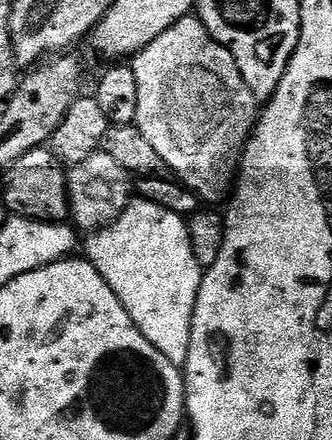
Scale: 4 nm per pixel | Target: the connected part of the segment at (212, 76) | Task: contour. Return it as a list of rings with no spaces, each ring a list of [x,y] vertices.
[[[198,17],[179,19],[177,25],[165,29],[157,41],[153,41],[134,56],[130,64],[137,77],[137,117],[134,124],[145,133],[145,138],[165,161],[168,172],[179,182],[195,192],[207,205],[219,205],[232,194],[243,161],[243,151],[255,130],[257,122],[257,100],[245,85],[233,53],[225,49],[205,29]]]

